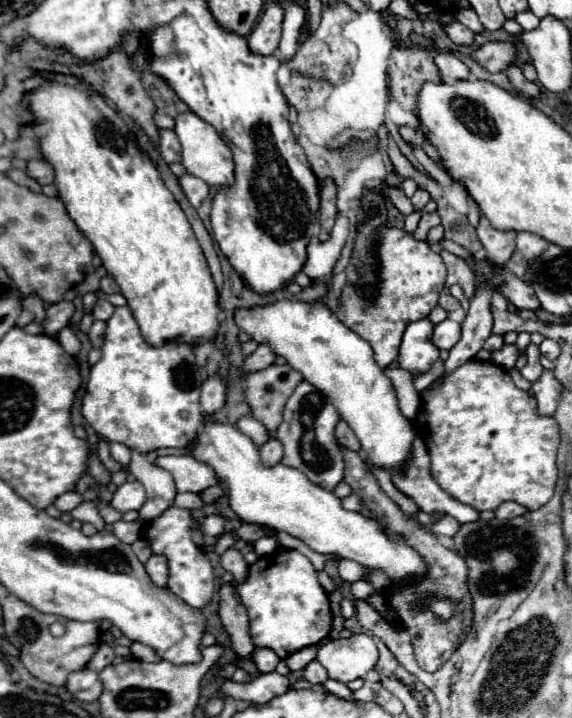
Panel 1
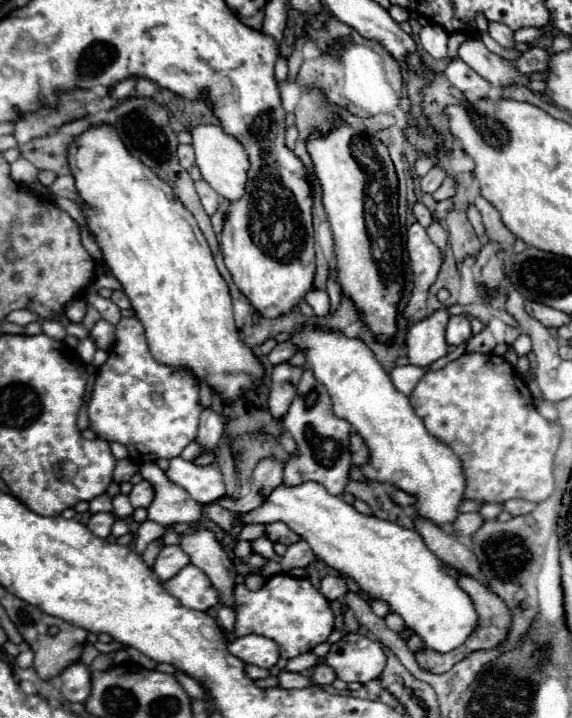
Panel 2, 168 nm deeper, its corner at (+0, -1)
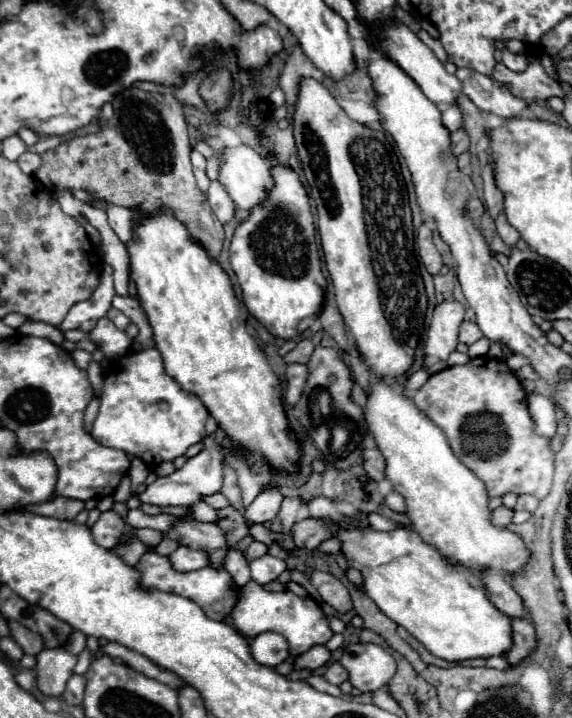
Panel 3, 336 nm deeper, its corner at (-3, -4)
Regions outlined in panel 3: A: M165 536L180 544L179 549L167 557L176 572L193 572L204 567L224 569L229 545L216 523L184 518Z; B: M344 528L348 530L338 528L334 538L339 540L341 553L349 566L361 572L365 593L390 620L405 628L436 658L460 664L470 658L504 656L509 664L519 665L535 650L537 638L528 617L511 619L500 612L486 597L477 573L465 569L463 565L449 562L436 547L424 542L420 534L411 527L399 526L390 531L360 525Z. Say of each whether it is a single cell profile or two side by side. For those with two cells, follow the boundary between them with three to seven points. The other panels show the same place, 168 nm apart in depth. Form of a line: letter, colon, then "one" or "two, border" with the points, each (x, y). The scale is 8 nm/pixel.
A: two, border (180, 547), (186, 546), (192, 549), (200, 549), (207, 555), (209, 566)
B: two, border (511, 619), (511, 643), (509, 650), (504, 656)

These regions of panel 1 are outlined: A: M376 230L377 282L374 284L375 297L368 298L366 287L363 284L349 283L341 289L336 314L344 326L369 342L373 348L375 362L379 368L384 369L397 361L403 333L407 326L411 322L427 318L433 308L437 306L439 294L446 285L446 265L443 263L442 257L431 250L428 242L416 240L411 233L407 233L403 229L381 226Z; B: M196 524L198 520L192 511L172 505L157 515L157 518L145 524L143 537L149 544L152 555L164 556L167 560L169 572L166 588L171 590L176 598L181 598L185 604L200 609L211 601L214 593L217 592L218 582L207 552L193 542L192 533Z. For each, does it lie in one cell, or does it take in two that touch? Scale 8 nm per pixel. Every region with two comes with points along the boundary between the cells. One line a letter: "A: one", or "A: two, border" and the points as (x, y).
A: one
B: one

